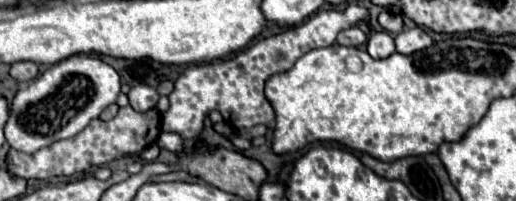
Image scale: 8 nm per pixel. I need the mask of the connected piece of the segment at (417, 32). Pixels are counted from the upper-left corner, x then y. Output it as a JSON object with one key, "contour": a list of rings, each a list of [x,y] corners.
{"contour":[[[419,26],[411,28],[411,30],[405,30],[401,34],[395,36],[395,46],[397,46],[397,52],[399,54],[413,54],[417,50],[423,50],[423,48],[429,48],[433,44],[433,38]]]}

